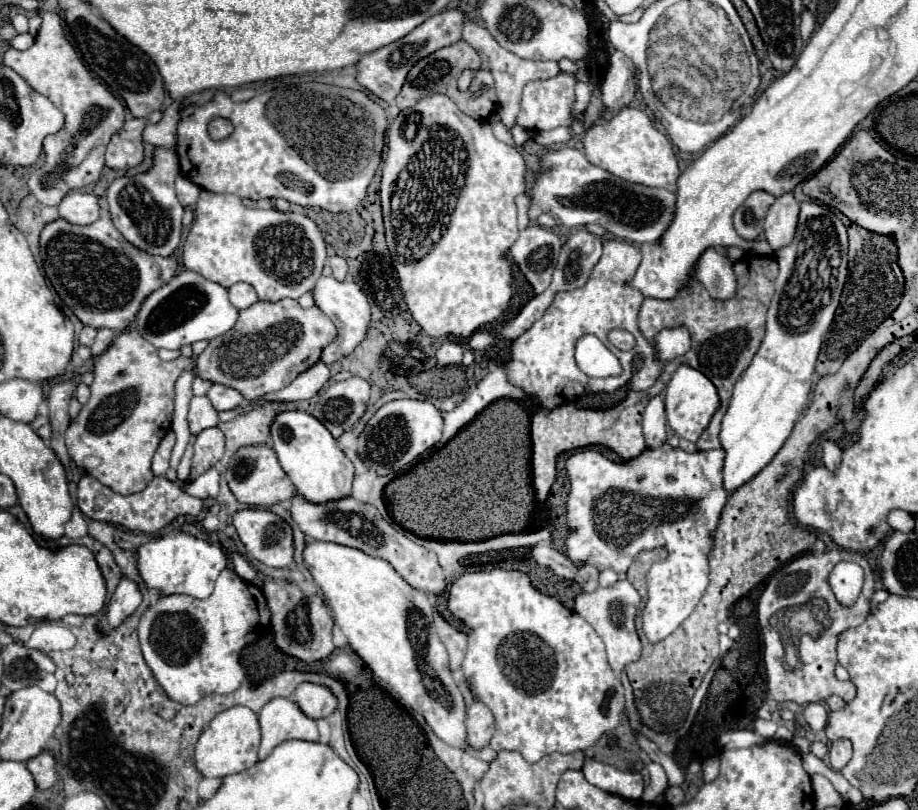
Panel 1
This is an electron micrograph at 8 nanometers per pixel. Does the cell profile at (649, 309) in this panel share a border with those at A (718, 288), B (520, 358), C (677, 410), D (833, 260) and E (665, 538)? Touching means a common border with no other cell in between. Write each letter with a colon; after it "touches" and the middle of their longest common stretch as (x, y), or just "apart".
A: touches (717, 297)
B: touches (676, 327)
C: touches (717, 392)
D: touches (755, 353)
E: touches (709, 449)

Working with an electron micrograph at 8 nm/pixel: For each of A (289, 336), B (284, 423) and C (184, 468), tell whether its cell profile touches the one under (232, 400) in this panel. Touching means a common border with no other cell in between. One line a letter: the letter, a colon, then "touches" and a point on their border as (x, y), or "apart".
A: touches (232, 388)
B: apart
C: apart

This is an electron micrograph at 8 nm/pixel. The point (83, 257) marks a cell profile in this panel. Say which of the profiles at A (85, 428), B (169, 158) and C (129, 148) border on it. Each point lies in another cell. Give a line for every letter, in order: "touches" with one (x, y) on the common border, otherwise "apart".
A: touches (125, 329)
B: touches (133, 244)
C: apart

